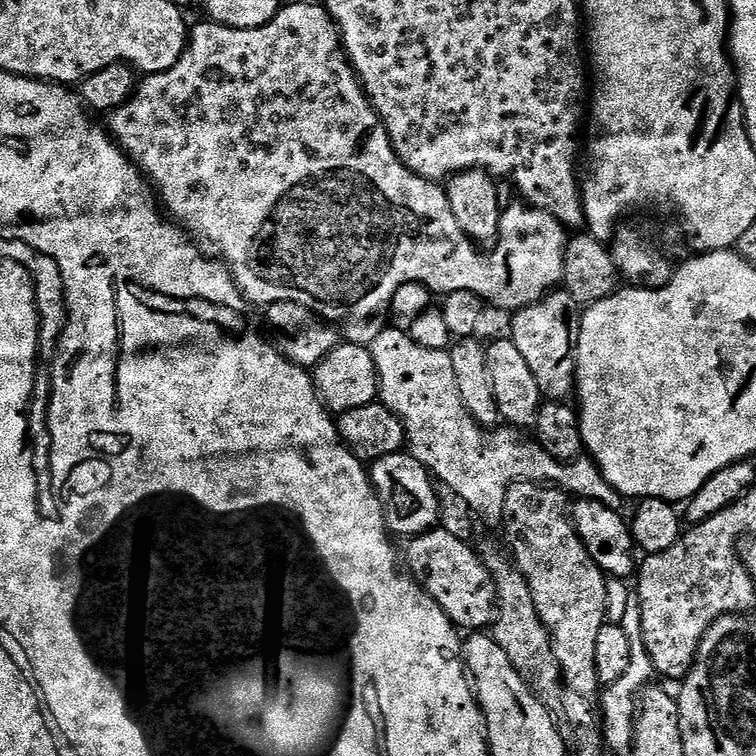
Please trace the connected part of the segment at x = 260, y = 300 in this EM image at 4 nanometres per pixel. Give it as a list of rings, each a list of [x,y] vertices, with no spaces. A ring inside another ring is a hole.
[[[285,3],[271,22],[257,28],[227,28],[221,24],[203,23],[191,25],[188,49],[184,51],[182,58],[178,58],[178,62],[174,62],[174,66],[170,66],[170,70],[145,75],[137,83],[132,98],[121,108],[107,113],[106,127],[120,149],[158,189],[159,203],[167,209],[170,216],[172,211],[171,219],[186,226],[193,237],[201,236],[206,243],[212,244],[211,255],[226,262],[233,280],[240,287],[240,295],[249,305],[267,306],[293,300],[306,306],[317,316],[323,316],[329,324],[339,329],[347,343],[370,346],[389,323],[392,299],[394,294],[398,294],[398,286],[406,286],[410,282],[425,284],[433,294],[470,290],[470,294],[478,294],[491,307],[493,304],[494,307],[508,312],[507,314],[515,314],[520,308],[537,304],[543,296],[561,287],[564,278],[566,229],[549,212],[523,202],[515,202],[509,208],[507,205],[500,214],[500,235],[489,251],[493,252],[489,256],[483,256],[480,253],[483,251],[466,235],[462,226],[458,226],[454,210],[450,210],[447,191],[442,190],[437,181],[414,174],[400,161],[386,126],[380,123],[380,115],[368,100],[368,95],[360,84],[360,77],[344,55],[340,31],[323,3]]]

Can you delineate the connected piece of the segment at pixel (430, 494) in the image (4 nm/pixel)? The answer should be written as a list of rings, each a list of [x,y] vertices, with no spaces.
[[[401,450],[386,454],[386,458],[371,461],[370,475],[372,488],[384,508],[384,523],[389,533],[396,535],[397,532],[398,535],[404,536],[403,538],[411,538],[431,532],[441,523],[439,496],[436,493],[437,481],[411,452]]]

